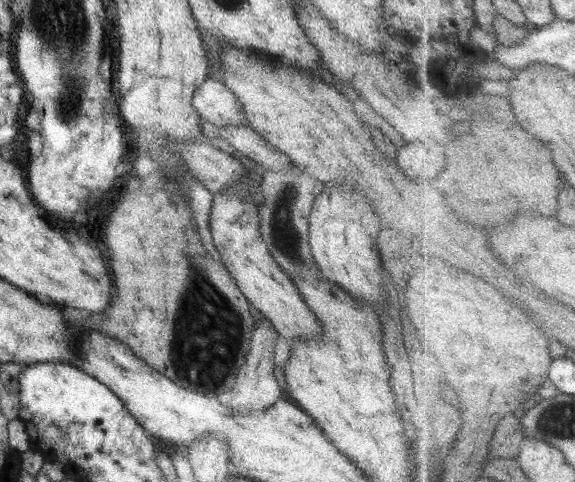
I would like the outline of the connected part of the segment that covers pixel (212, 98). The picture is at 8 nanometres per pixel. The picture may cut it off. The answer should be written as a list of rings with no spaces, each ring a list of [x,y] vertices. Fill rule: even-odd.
[[[207,78],[197,87],[192,96],[192,105],[217,128],[232,124],[246,125],[237,95],[217,79]]]

